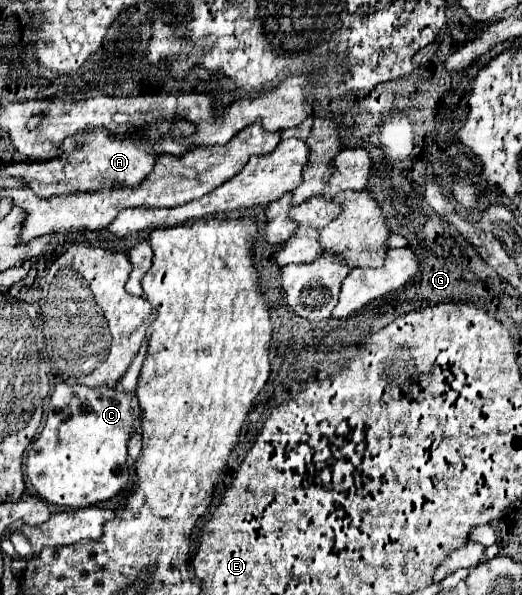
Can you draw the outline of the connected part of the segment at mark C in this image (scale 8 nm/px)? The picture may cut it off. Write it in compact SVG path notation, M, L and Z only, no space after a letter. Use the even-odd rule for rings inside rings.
M56 384L44 430L32 442L24 470L36 496L62 508L86 508L114 498L128 486L126 444L132 426L140 426L136 394Z

